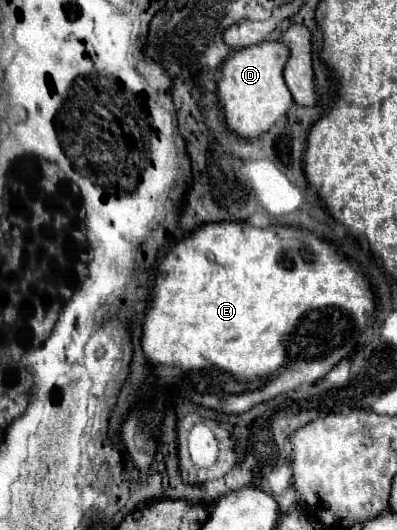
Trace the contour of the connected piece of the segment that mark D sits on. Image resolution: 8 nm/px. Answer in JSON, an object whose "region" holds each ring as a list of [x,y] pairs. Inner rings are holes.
{"region":[[[262,41],[254,47],[234,51],[222,65],[218,79],[218,97],[224,105],[228,127],[242,139],[266,133],[280,117],[288,113],[294,99],[284,83],[284,65],[288,61],[288,45],[282,41]]]}

